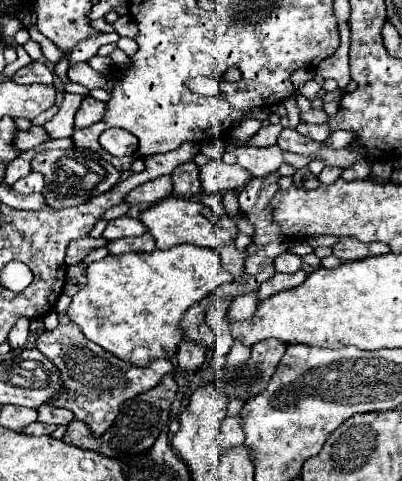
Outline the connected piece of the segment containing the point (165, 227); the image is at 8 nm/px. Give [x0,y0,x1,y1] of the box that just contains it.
[141,197,245,279]

